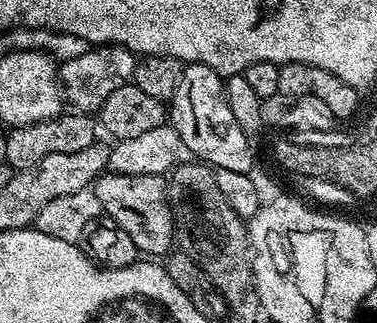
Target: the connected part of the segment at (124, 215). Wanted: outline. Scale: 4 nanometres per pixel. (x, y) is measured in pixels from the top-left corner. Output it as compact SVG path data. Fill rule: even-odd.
M111 171L95 180L93 190L97 201L101 201L103 215L129 233L129 238L133 240L133 245L137 245L140 253L147 257L163 257L172 250L170 247L176 242L175 218L171 216L167 179L164 176L122 175Z

